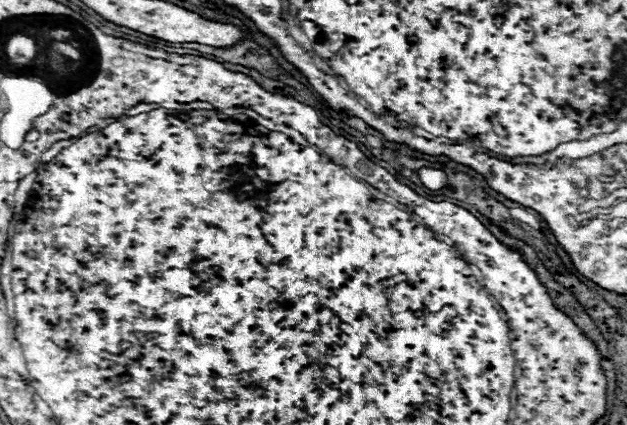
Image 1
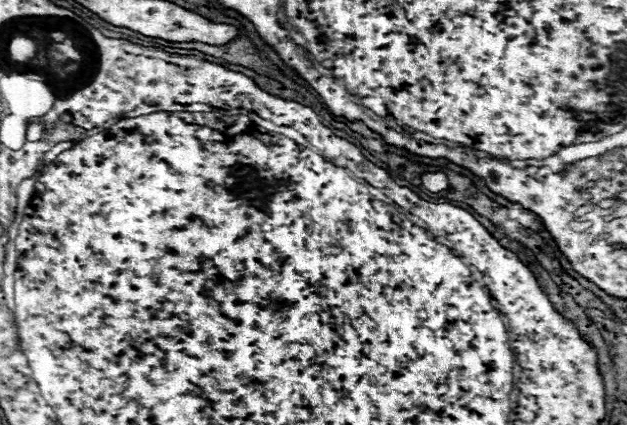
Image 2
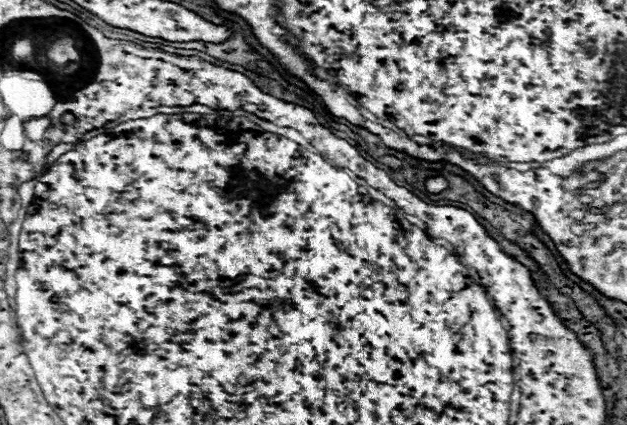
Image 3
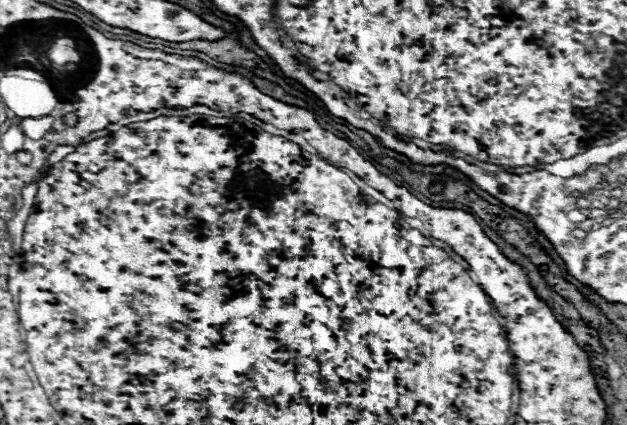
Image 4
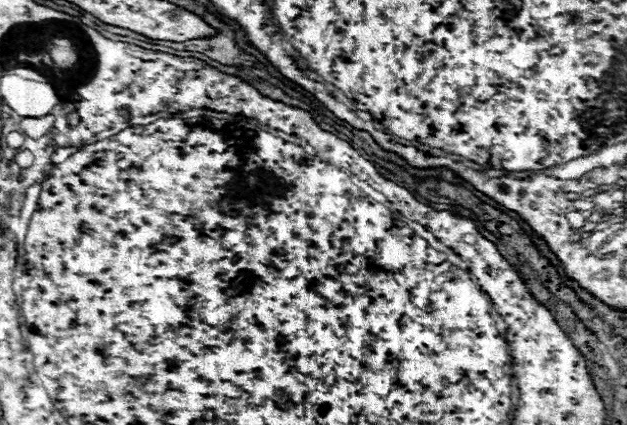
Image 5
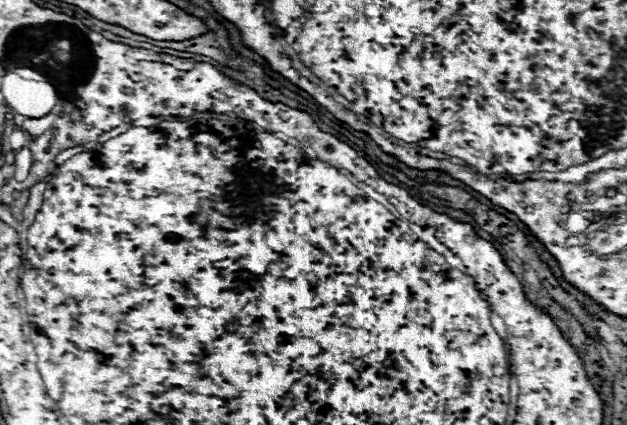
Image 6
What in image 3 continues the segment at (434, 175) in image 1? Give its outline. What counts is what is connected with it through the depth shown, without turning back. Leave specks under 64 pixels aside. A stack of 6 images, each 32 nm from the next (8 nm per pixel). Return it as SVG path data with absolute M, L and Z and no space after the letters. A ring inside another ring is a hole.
M430 176L428 180L426 180L426 190L428 192L432 192L432 194L438 194L438 192L442 192L442 190L446 190L448 188L448 182L446 182L446 178L444 176Z

